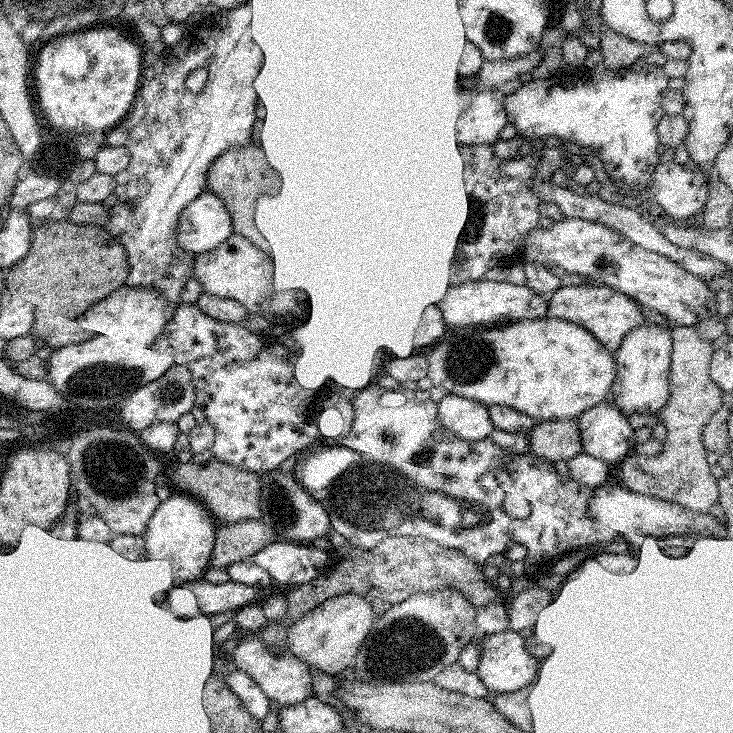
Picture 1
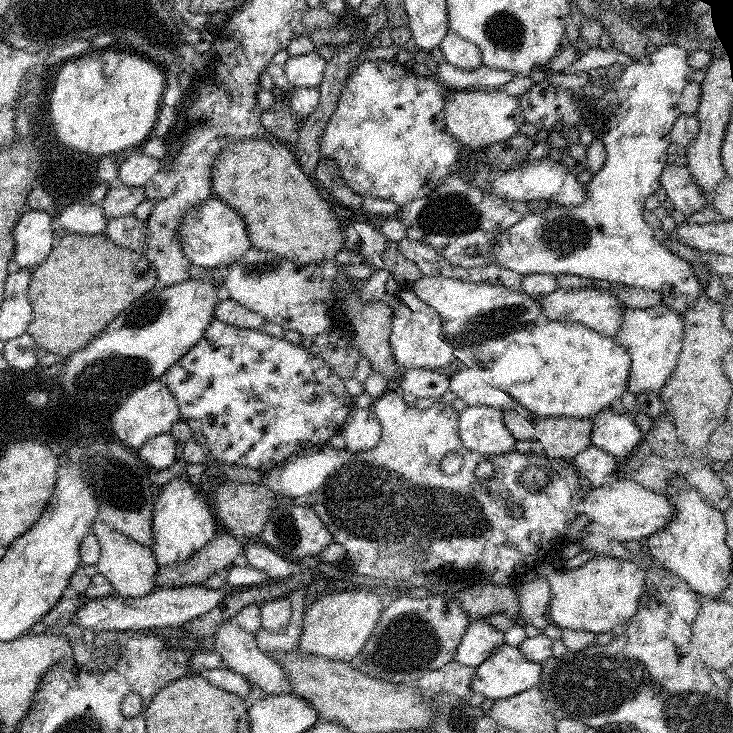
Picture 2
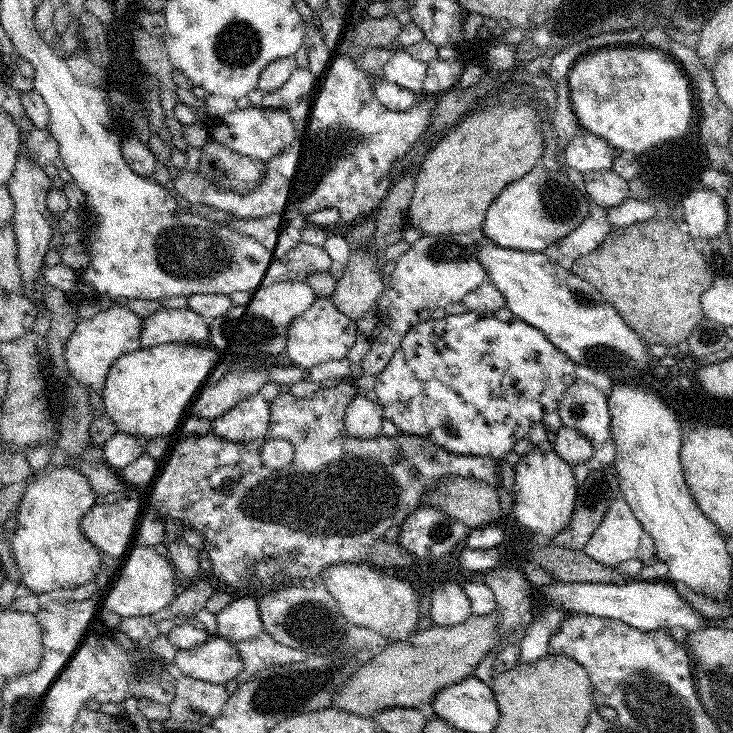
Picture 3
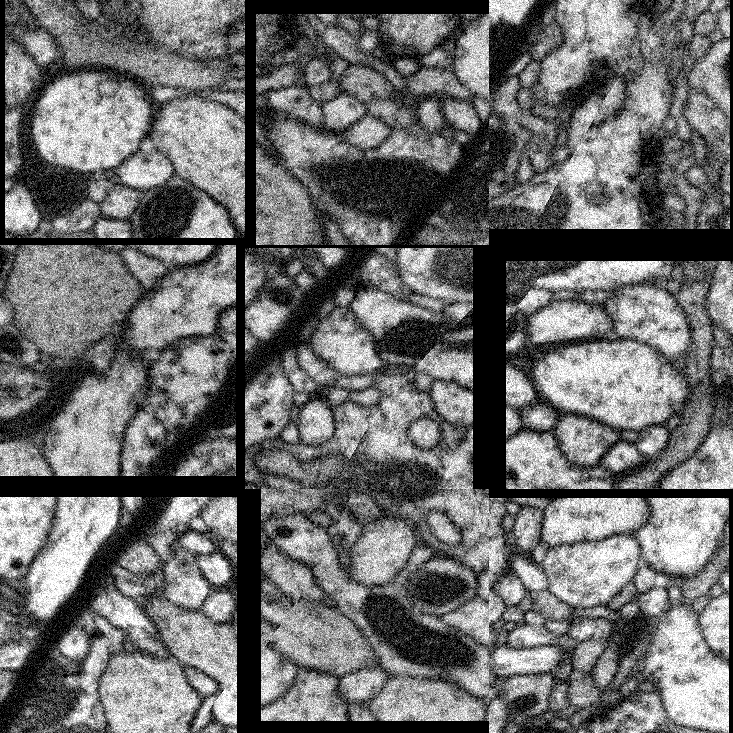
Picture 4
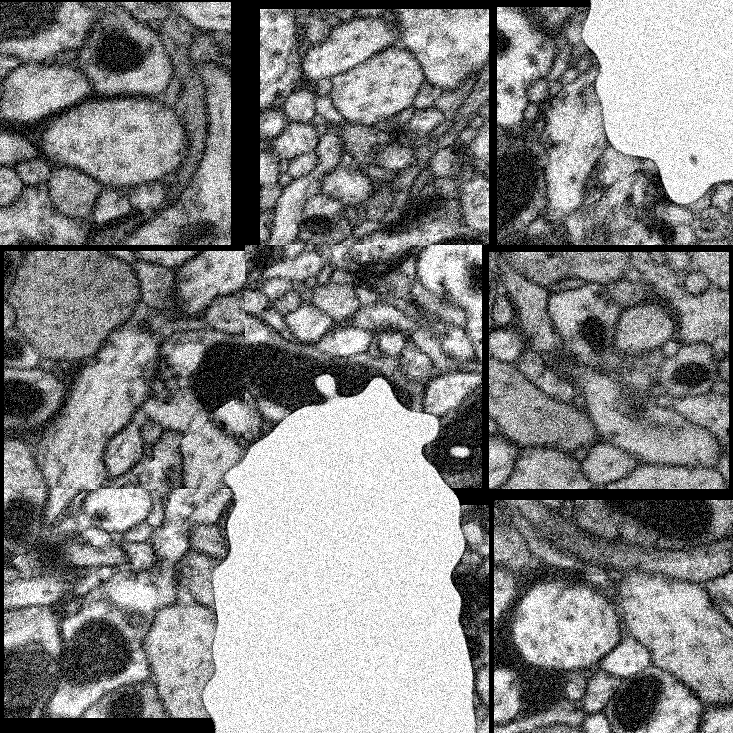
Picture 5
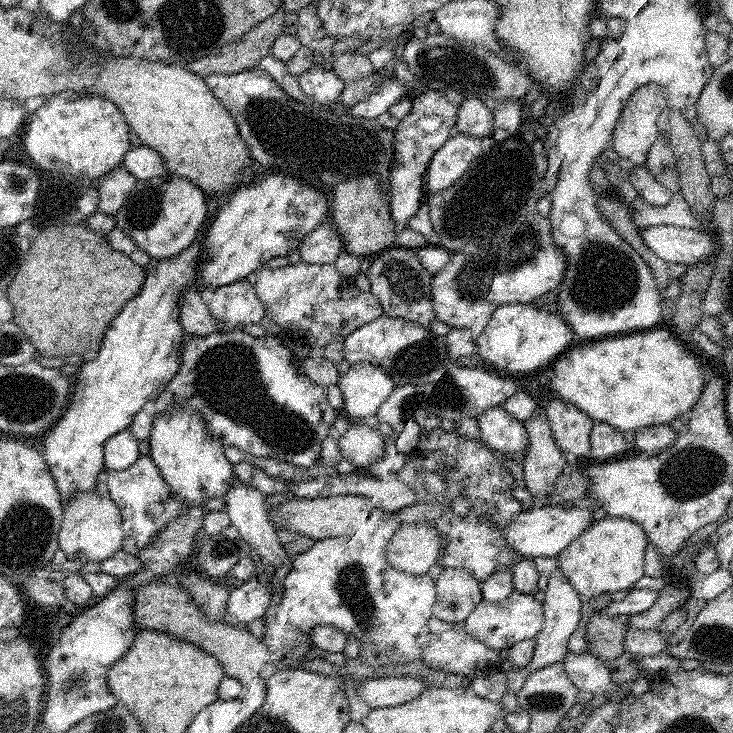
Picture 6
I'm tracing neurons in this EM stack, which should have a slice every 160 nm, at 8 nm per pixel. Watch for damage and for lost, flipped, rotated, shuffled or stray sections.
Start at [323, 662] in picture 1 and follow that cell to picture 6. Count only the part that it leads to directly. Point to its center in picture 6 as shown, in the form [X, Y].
[416, 547]

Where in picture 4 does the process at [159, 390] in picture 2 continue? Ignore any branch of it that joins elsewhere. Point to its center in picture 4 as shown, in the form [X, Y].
[144, 441]

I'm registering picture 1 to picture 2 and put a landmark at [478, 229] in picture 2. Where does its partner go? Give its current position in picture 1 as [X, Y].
[470, 233]

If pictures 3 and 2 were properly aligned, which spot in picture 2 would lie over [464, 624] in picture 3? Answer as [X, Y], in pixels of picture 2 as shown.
[270, 635]

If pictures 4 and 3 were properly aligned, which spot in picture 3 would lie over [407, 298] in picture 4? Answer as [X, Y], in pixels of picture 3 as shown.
[269, 294]

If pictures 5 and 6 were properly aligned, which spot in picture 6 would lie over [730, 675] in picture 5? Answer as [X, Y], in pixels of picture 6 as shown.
[241, 181]

